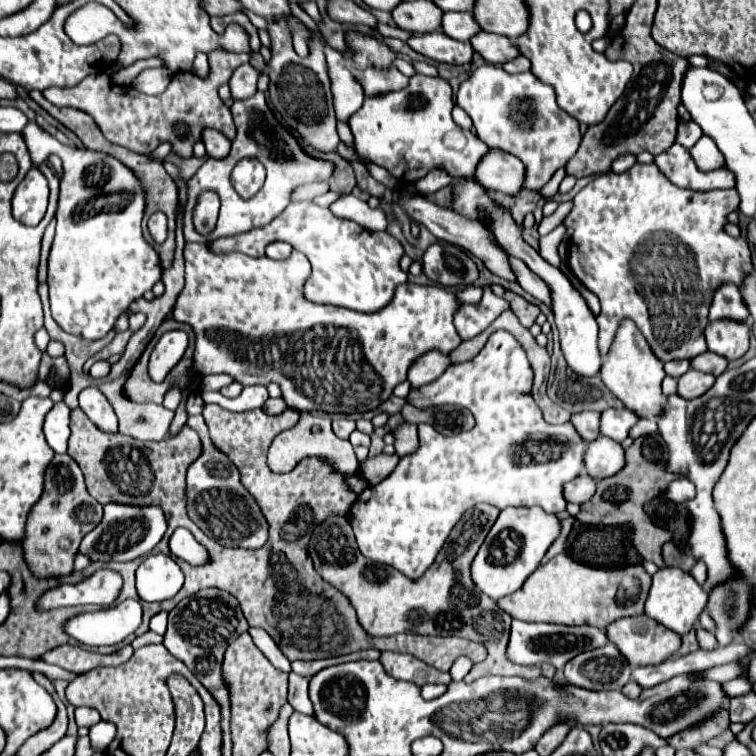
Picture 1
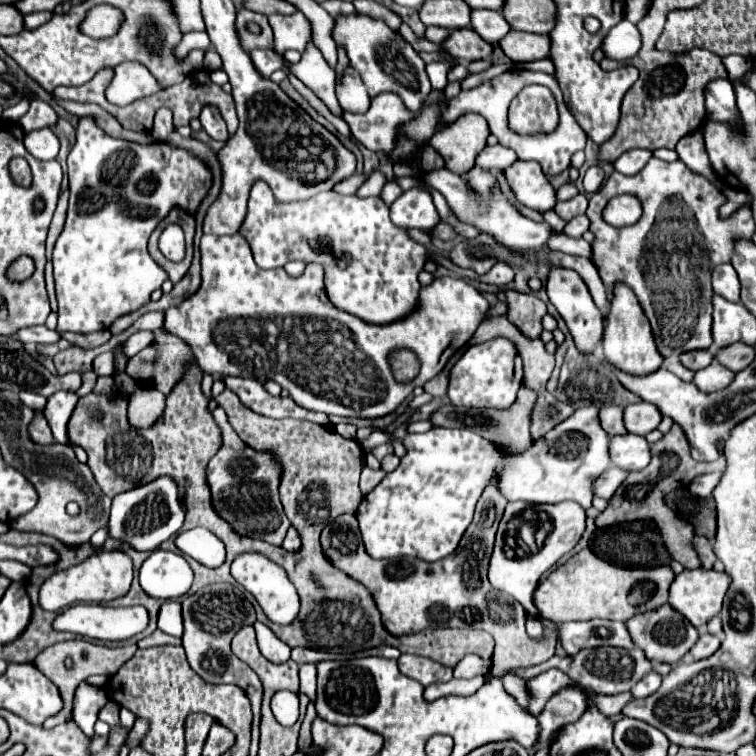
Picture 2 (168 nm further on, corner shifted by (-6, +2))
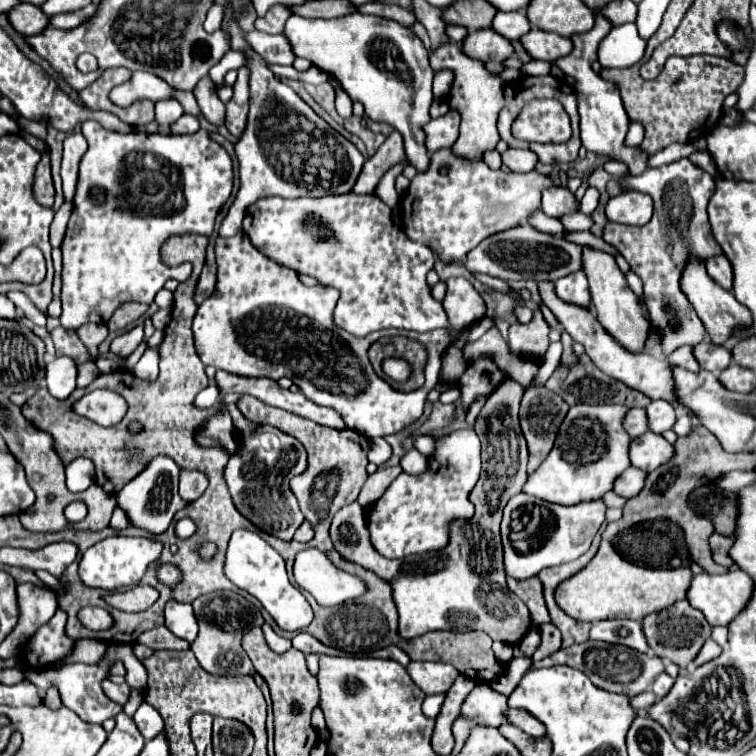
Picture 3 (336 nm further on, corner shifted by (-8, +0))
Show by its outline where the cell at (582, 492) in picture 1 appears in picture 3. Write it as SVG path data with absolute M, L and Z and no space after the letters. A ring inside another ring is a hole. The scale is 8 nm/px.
M630 466L628 470L624 470L624 474L620 474L620 478L616 478L616 484L612 490L622 498L632 498L642 490L644 478L646 474L642 470L636 470Z

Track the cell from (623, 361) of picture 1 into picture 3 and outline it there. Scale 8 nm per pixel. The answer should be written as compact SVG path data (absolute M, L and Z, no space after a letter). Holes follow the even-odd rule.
M584 248L584 272L590 282L592 306L598 314L598 322L604 326L604 330L608 330L608 334L612 334L612 338L616 338L616 342L620 342L620 346L642 352L644 338L648 338L648 320L642 310L640 298L626 284L626 278L616 266L614 258L606 252Z

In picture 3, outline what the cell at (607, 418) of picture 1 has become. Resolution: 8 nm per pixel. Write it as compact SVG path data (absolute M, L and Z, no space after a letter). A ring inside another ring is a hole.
M656 400L650 406L646 406L646 416L648 416L648 430L656 434L670 430L676 422L674 408L664 400Z

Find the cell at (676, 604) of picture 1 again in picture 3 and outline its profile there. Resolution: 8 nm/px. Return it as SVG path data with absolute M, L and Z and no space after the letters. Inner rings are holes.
M730 570L726 574L698 574L692 578L686 600L692 608L700 610L710 626L728 626L728 622L746 606L752 594L752 580L742 570Z

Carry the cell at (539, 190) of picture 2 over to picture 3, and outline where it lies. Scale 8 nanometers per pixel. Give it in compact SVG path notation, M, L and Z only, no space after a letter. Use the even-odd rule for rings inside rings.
M548 188L542 194L540 210L548 216L560 218L566 212L576 212L578 204L576 204L574 194L570 190L566 190L566 188Z

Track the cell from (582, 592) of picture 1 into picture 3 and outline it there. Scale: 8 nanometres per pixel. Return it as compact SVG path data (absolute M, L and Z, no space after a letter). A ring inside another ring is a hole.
M602 542L596 556L586 568L576 572L558 584L554 600L568 616L580 622L596 622L616 616L626 616L632 620L642 620L646 614L660 612L678 600L684 600L688 584L692 580L690 568L676 570L652 570L626 562L618 556L610 542ZM630 604L630 606L628 606Z

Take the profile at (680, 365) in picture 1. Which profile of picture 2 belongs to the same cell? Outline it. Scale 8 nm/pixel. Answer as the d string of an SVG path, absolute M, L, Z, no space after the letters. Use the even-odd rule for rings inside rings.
M690 350L690 352L684 352L680 356L680 360L686 368L696 372L696 370L702 370L702 368L710 366L714 362L714 354L710 350Z

